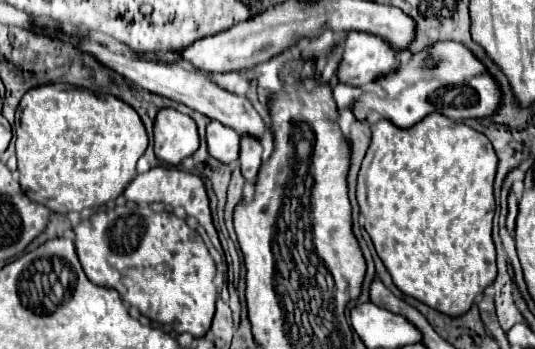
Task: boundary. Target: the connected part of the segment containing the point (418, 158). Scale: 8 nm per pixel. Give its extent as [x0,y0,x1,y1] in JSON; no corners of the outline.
[358,113,496,315]

